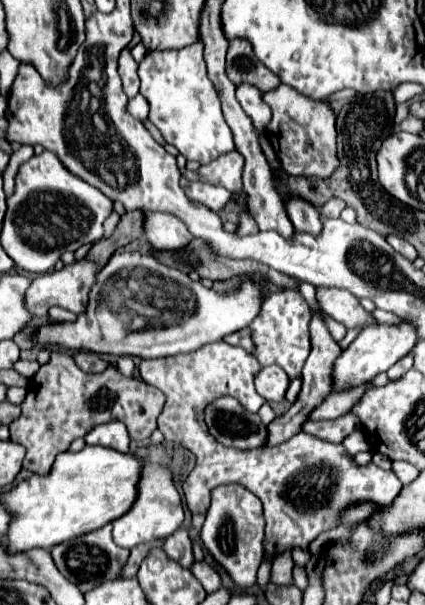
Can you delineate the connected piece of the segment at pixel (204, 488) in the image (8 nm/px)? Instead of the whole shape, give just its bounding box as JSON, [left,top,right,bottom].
[139,341,403,559]

